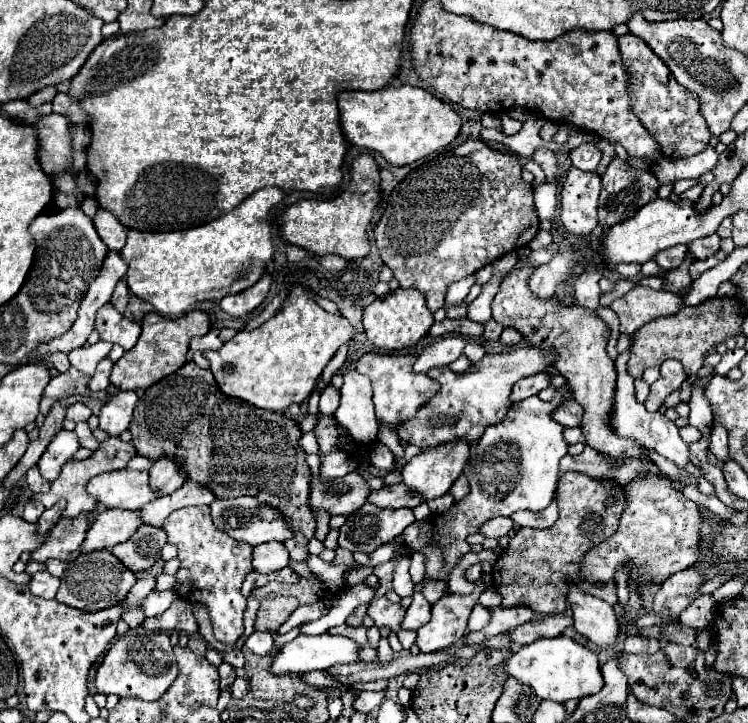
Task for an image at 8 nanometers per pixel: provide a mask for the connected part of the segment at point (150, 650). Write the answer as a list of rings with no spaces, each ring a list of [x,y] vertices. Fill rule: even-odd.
[[[163,632],[151,634],[127,634],[119,638],[111,650],[105,654],[95,678],[97,692],[103,694],[117,694],[121,698],[141,698],[147,702],[159,700],[165,690],[177,678],[177,662],[173,648],[169,644],[169,636]]]

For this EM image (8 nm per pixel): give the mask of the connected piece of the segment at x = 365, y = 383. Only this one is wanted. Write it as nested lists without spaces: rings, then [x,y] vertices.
[[[359,372],[345,374],[335,420],[361,444],[373,444],[377,440],[379,422],[371,402],[371,384],[367,376]]]

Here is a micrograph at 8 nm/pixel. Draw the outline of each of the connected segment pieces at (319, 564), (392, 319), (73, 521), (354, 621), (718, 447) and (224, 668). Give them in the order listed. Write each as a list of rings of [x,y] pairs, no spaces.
[[[309,556],[307,560],[307,566],[309,570],[321,578],[321,582],[327,586],[329,592],[339,592],[343,590],[345,582],[343,582],[343,574],[349,572],[349,570],[355,570],[355,568],[361,568],[363,564],[333,564],[333,562],[323,562],[321,558],[317,556]]]
[[[397,288],[395,292],[389,292],[383,300],[377,298],[373,304],[369,304],[363,312],[363,326],[369,342],[383,350],[403,350],[415,346],[431,328],[433,314],[427,308],[425,294],[421,290],[403,290]]]
[[[87,516],[61,518],[57,526],[49,532],[49,540],[31,554],[31,560],[45,564],[51,558],[71,562],[81,554],[81,542],[87,532]]]
[[[361,604],[357,606],[345,620],[349,626],[359,626],[359,624],[365,624],[365,626],[373,626],[373,620],[367,616],[367,604]]]
[[[713,422],[713,434],[711,434],[711,440],[709,440],[709,450],[721,460],[729,460],[727,456],[727,430],[723,424],[719,422]]]
[[[224,662],[218,667],[218,672],[220,676],[220,690],[223,690],[225,687],[231,684],[234,670],[231,665]]]

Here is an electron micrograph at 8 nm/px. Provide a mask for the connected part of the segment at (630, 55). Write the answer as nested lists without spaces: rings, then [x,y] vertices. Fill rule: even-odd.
[[[635,34],[617,36],[619,54],[627,72],[627,90],[629,90],[629,108],[645,126],[645,130],[659,142],[663,156],[677,160],[699,154],[709,146],[711,132],[705,118],[701,116],[701,104],[695,94],[681,88],[673,74],[663,64],[663,60]]]

